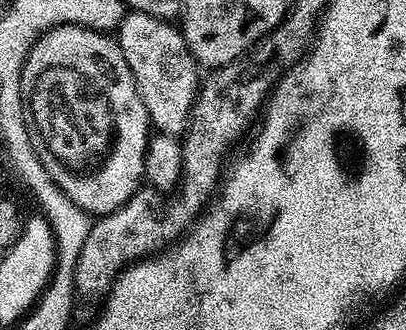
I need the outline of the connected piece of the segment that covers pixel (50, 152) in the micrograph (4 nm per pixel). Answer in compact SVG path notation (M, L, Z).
M65 23L43 33L24 61L22 105L28 137L36 157L44 165L51 181L81 211L91 217L107 215L120 209L120 205L139 190L152 128L117 38L74 23Z

